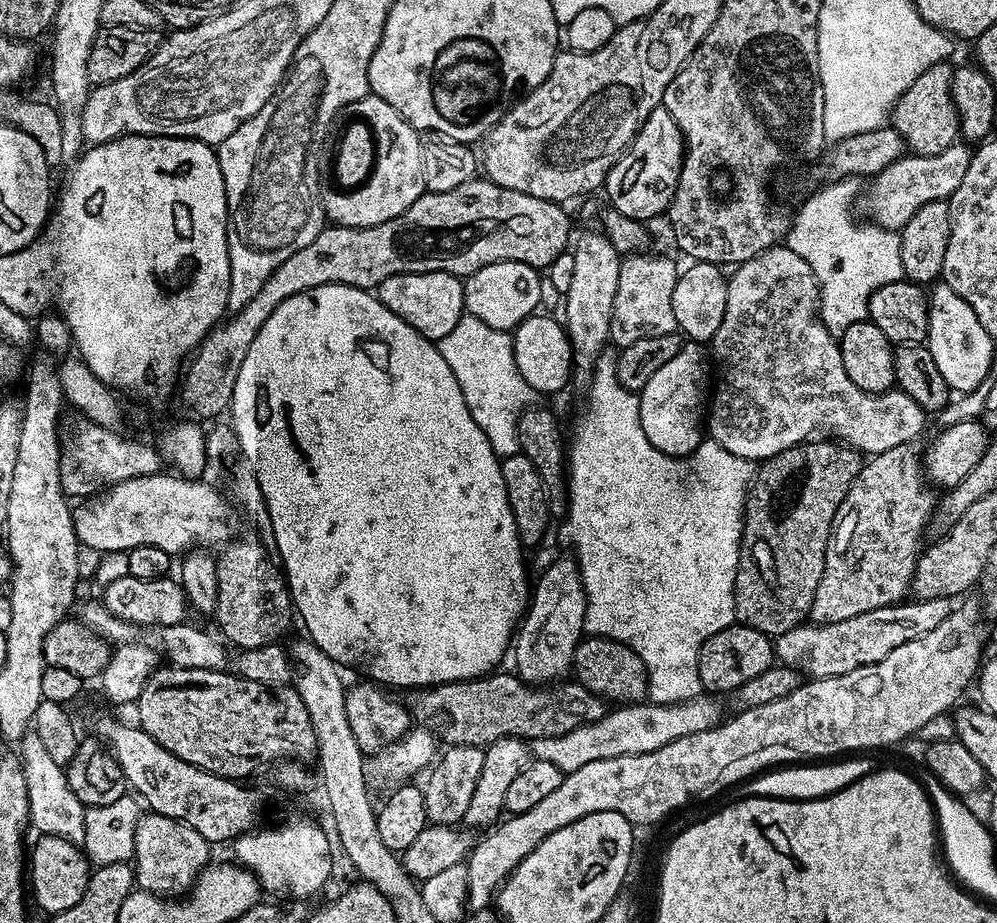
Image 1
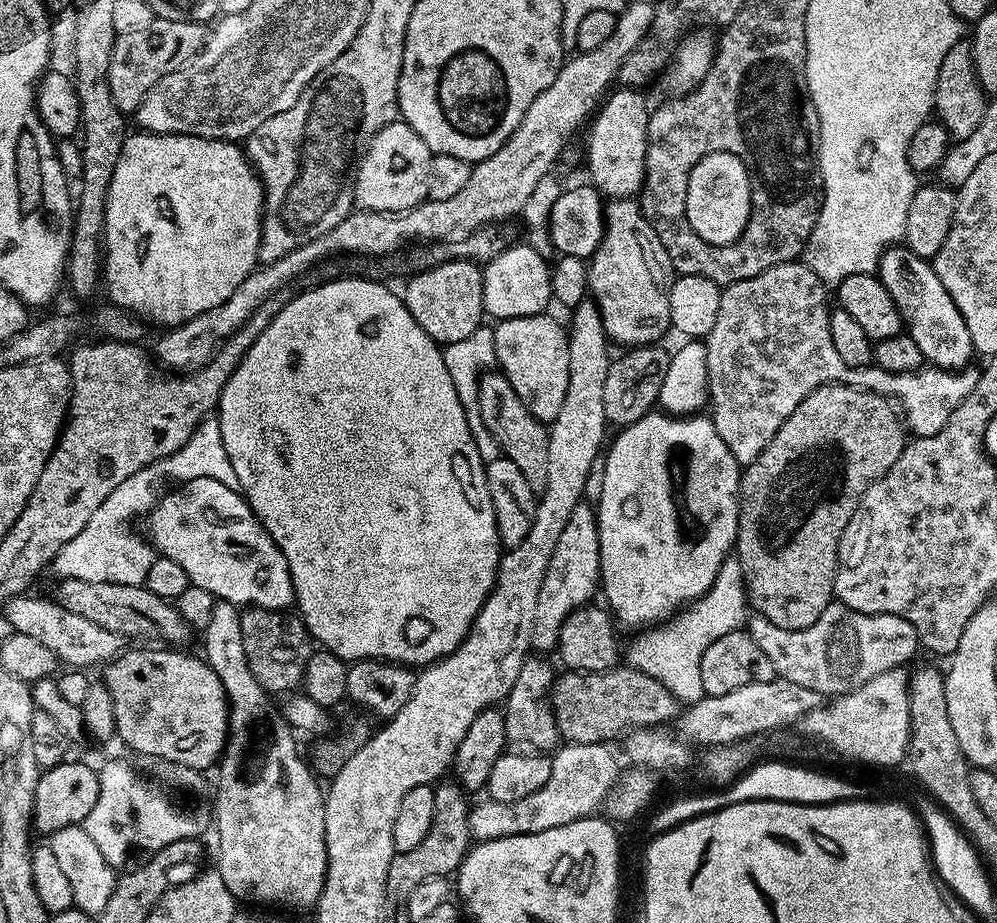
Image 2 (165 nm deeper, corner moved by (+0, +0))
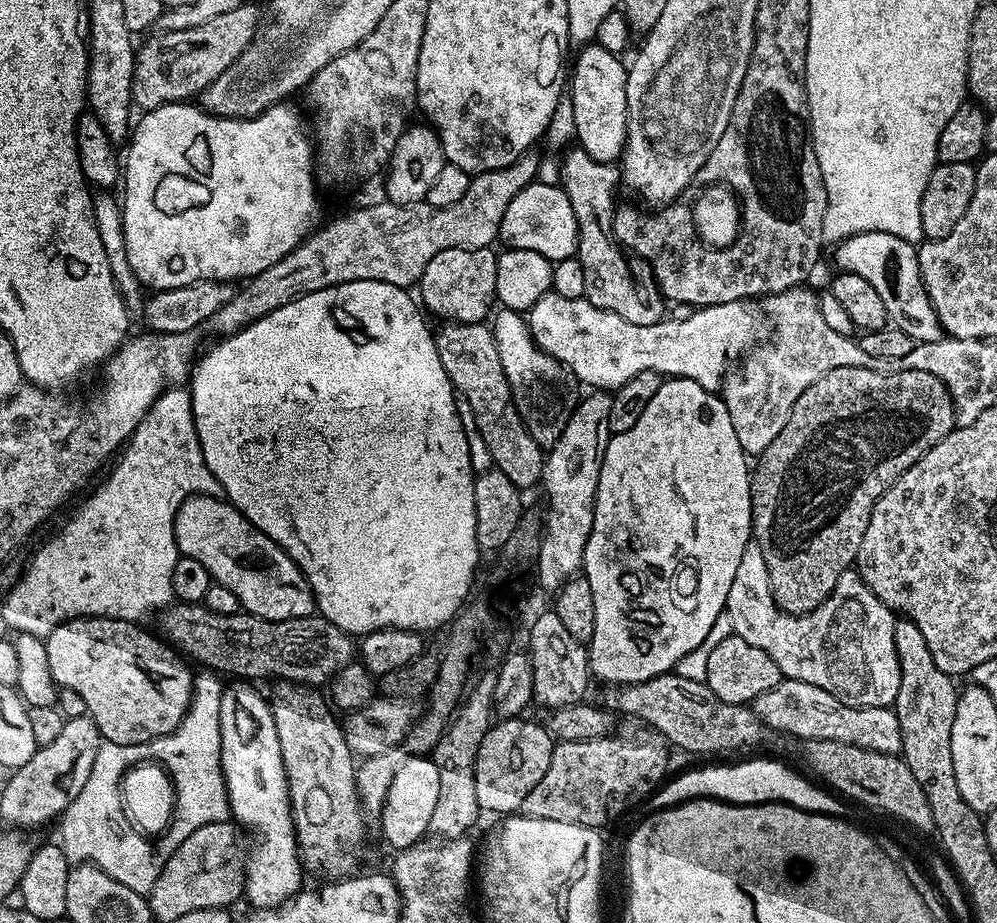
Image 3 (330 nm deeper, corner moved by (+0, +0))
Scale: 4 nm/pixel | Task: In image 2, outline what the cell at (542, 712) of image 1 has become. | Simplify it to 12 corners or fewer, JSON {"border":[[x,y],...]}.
{"border":[[631,666],[557,675],[569,744],[675,721],[678,701]]}

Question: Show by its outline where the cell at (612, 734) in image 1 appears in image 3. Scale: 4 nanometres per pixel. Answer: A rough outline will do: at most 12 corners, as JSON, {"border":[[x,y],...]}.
{"border":[[781,679],[750,705],[765,729],[900,752],[895,711]]}

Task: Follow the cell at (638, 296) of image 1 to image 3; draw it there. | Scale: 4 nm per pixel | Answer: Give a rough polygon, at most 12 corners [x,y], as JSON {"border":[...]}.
{"border":[[569,147],[559,186],[577,218],[584,299],[650,326],[666,301],[612,234],[621,169]]}

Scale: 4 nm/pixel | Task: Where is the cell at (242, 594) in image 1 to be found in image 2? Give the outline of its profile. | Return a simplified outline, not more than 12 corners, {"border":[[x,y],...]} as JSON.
{"border":[[240,613],[243,649],[269,694],[301,687],[314,651],[303,620]]}

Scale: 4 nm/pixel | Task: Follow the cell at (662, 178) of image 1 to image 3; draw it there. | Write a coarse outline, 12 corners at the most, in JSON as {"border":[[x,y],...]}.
{"border":[[601,44],[571,61],[575,143],[603,164],[628,137],[625,61]]}

